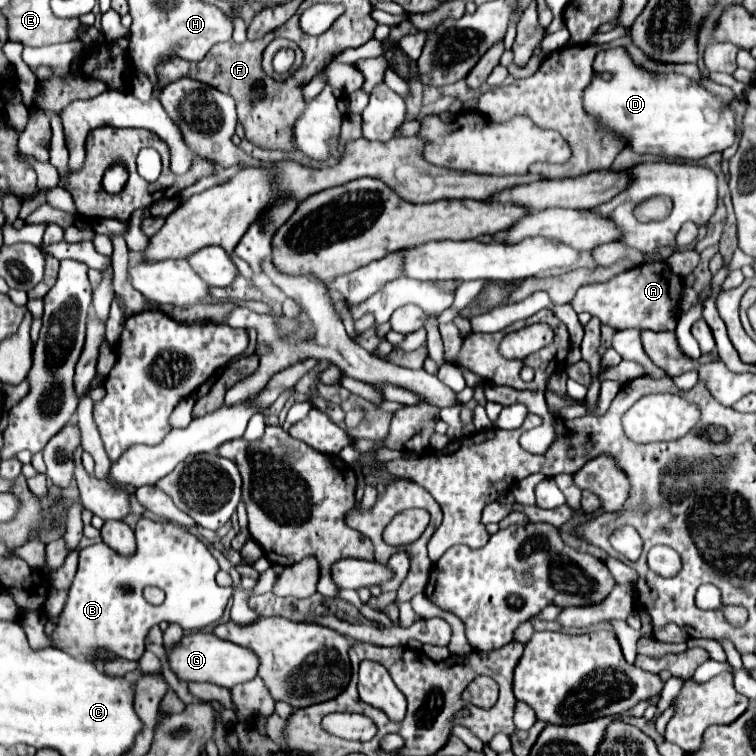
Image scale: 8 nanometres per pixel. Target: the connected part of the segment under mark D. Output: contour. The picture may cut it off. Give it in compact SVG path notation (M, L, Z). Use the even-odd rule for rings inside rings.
M624 48L614 50L600 50L598 62L594 64L594 78L584 94L584 108L600 120L600 124L608 124L614 132L628 136L632 148L638 154L654 154L654 156L672 156L672 158L686 158L686 160L700 160L714 152L722 152L736 142L736 112L730 108L730 102L722 96L716 96L688 80L680 74L666 74L666 76L652 76L632 64ZM600 74L612 74L610 80L604 80Z

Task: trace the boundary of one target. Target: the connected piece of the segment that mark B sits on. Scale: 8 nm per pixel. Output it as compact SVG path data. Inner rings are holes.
M144 516L138 520L134 534L136 552L132 556L122 556L104 542L80 550L78 572L52 638L44 634L44 616L32 612L20 622L32 648L58 646L74 658L90 662L96 662L96 652L104 648L126 660L138 660L152 626L168 622L180 624L184 632L200 632L222 618L234 590L216 584L218 562L194 534L178 524L156 522ZM146 586L162 588L166 600L160 606L148 604L142 596Z

